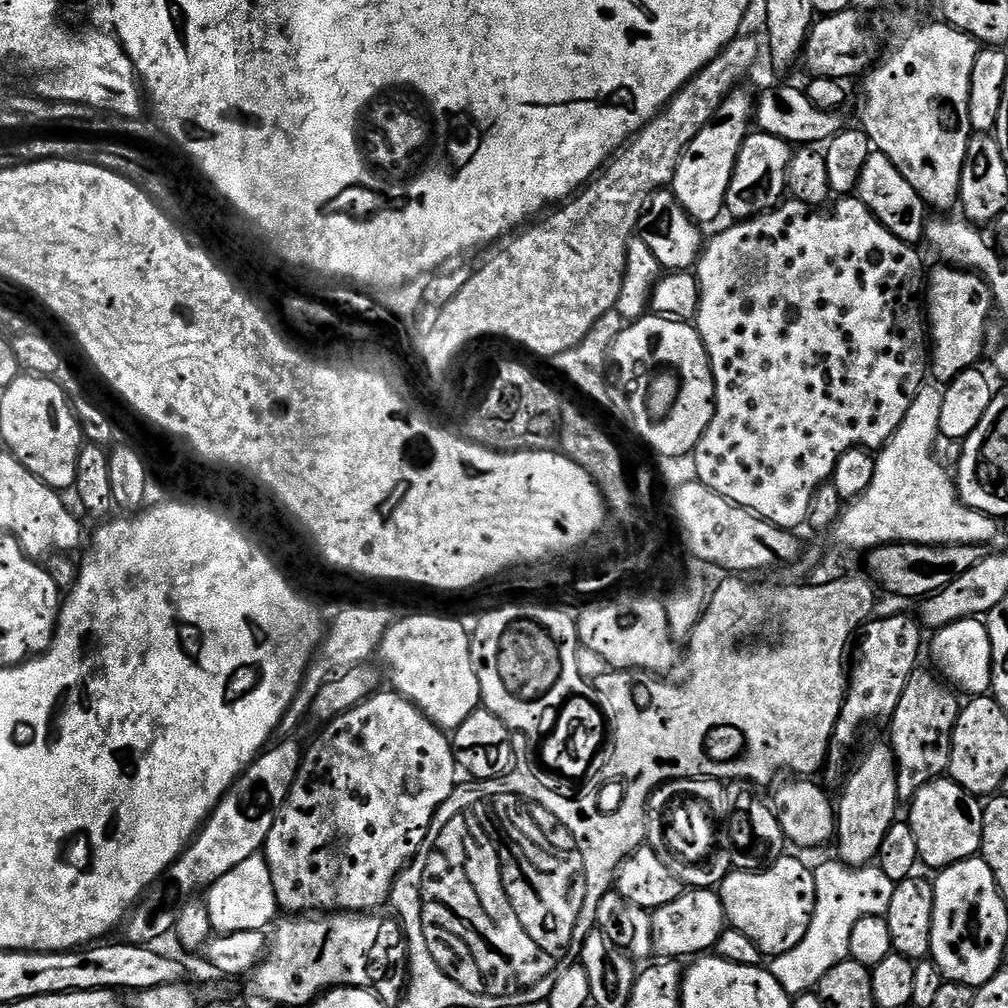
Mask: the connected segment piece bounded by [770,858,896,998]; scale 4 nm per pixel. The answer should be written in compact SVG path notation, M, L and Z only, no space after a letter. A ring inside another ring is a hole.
M836 858L815 865L816 905L810 918L810 930L806 930L806 938L802 938L794 950L786 950L786 954L778 954L770 960L770 971L774 978L778 978L778 986L782 986L782 990L793 998L816 992L822 978L826 978L838 962L849 959L850 933L854 931L858 918L887 916L895 889L895 882L886 878L879 866L852 868Z

